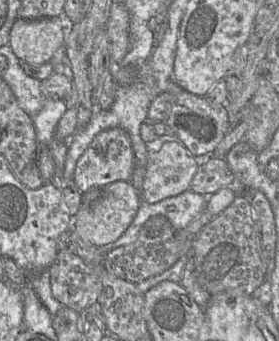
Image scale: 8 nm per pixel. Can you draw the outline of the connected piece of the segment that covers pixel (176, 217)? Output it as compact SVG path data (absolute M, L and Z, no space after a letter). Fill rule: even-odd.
M187 190L154 204L142 201L127 230L112 243L112 250L135 242L143 225L156 215L166 217L175 229L186 228L203 213L207 197Z

